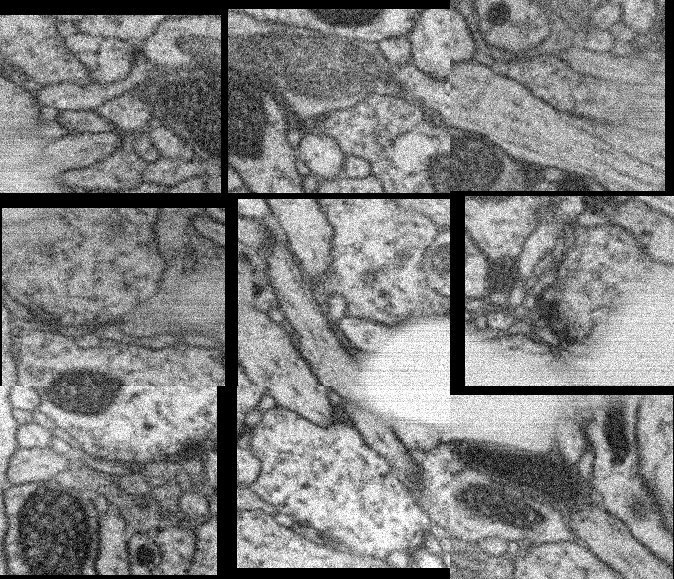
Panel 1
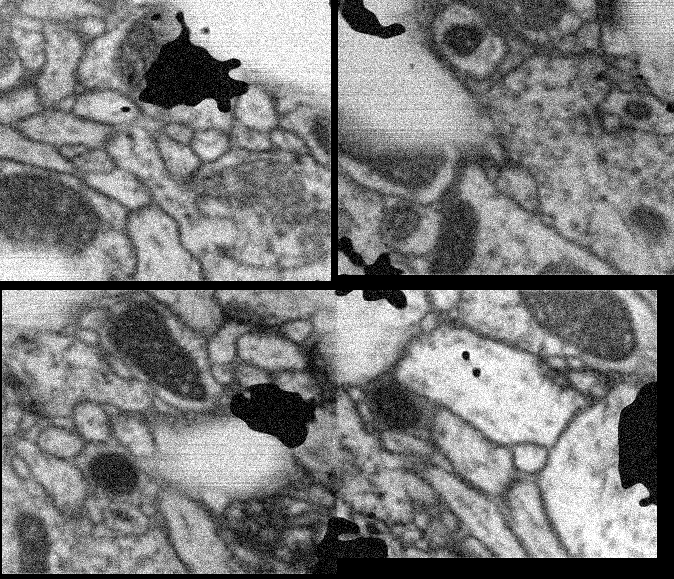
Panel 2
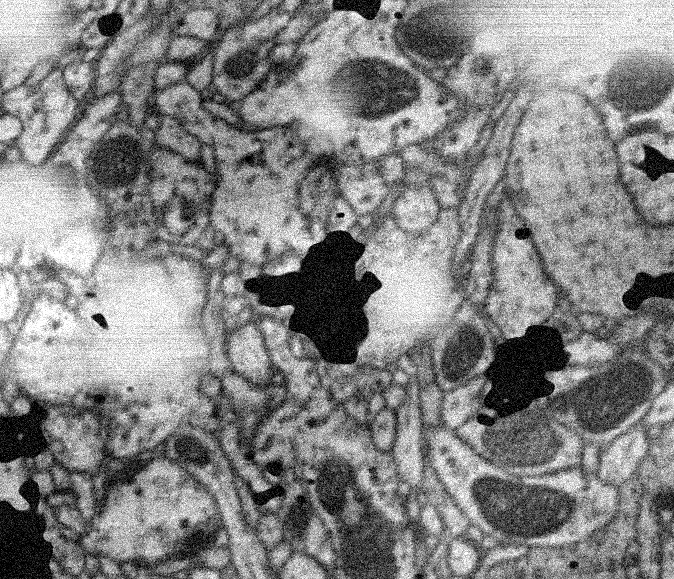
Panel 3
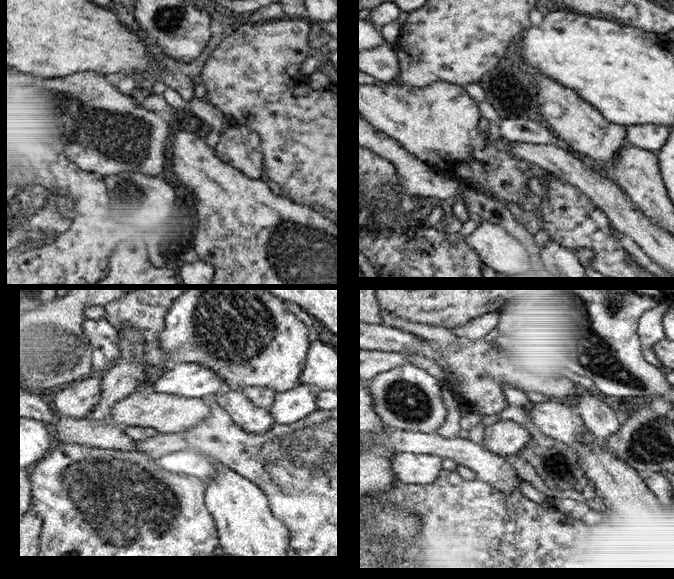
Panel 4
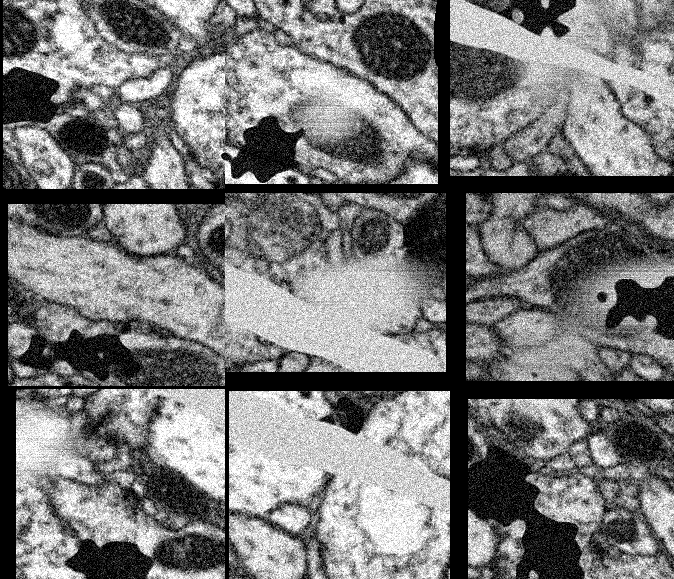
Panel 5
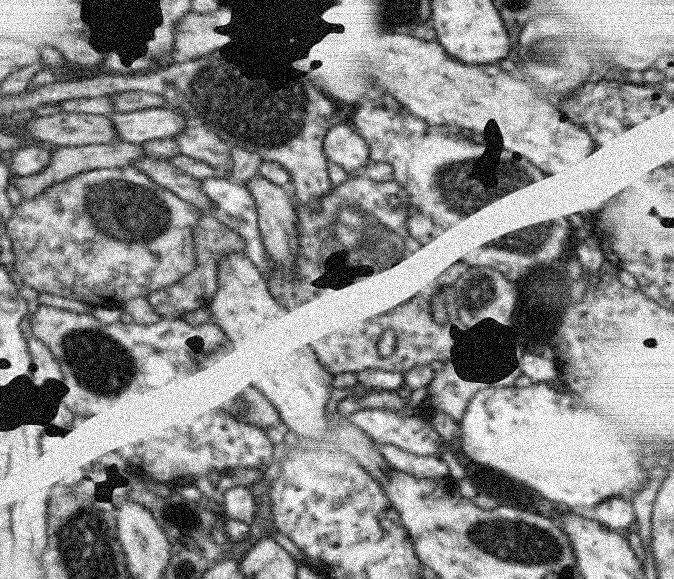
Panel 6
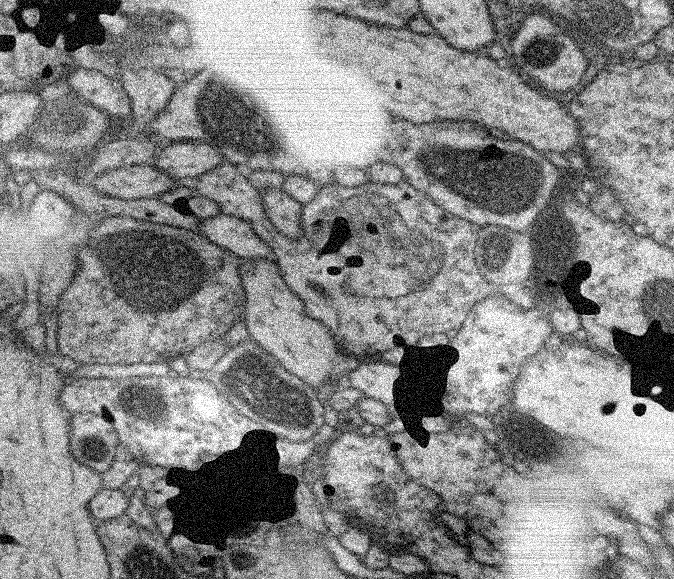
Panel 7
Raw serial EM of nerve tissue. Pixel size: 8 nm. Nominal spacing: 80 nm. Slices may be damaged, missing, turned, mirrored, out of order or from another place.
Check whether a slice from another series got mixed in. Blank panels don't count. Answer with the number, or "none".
3

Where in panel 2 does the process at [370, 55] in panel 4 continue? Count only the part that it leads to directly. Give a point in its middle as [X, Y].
[299, 386]

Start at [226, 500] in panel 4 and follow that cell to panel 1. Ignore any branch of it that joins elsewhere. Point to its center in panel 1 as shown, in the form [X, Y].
[265, 350]

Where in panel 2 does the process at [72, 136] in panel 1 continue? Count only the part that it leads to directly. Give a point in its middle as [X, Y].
[108, 107]

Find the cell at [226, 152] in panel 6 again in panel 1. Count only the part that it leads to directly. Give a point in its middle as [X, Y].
[170, 146]

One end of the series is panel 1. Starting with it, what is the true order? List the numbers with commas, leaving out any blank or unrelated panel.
1, 6, 5, 7, 2, 4

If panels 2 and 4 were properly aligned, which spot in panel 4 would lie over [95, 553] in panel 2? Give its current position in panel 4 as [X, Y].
[543, 548]

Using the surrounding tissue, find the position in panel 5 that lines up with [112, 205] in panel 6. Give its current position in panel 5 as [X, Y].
[461, 58]

